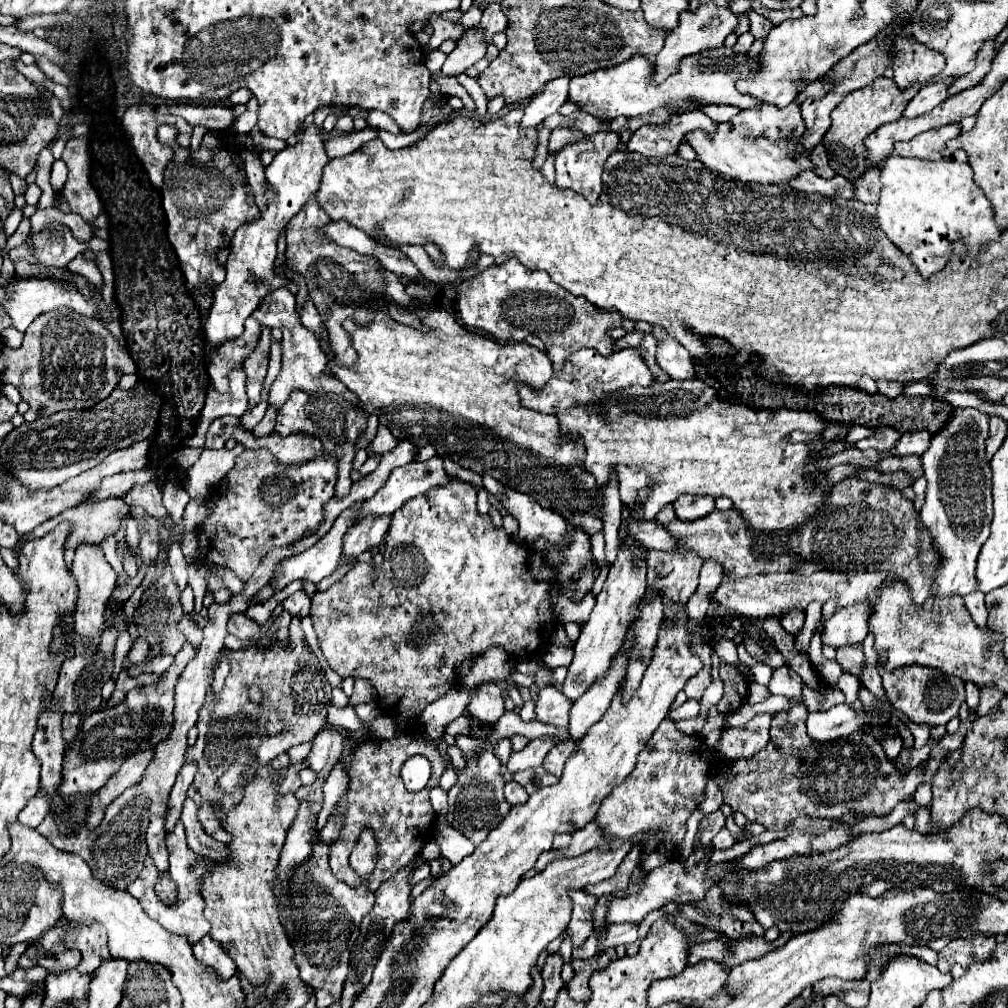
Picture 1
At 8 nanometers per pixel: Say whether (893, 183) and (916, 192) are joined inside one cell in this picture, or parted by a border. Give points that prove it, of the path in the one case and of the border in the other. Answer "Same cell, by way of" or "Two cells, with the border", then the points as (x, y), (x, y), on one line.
Same cell, by way of (904, 188)

